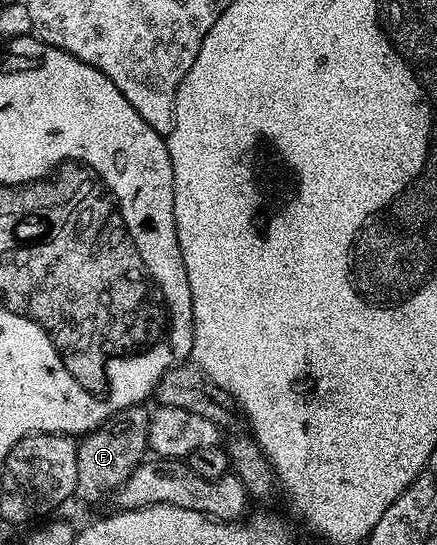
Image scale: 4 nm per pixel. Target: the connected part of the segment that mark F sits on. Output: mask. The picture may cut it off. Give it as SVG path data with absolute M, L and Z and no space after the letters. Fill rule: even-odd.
M145 404L133 405L109 417L100 428L93 429L77 442L76 487L77 500L102 501L118 492L136 467L147 460L148 433L151 410Z

